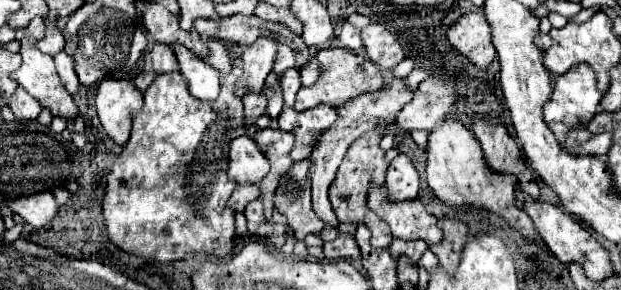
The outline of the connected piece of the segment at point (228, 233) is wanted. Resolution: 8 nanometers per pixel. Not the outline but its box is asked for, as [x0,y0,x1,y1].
[103,48,243,264]

